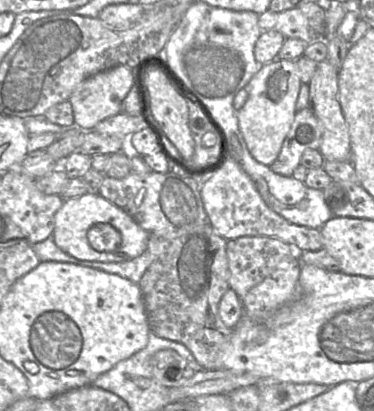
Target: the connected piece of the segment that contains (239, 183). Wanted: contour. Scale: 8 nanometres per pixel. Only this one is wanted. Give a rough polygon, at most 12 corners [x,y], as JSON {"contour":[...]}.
{"contour":[[233,158],[192,174],[208,222],[227,241],[265,236],[323,248],[320,229],[270,209]]}

